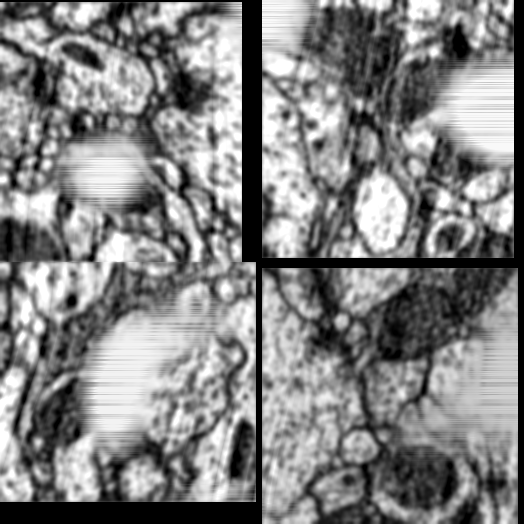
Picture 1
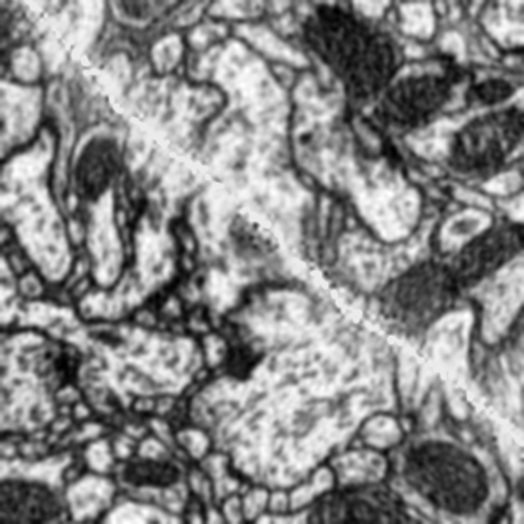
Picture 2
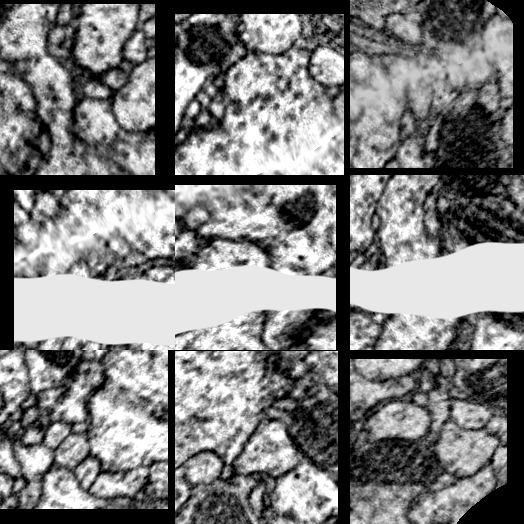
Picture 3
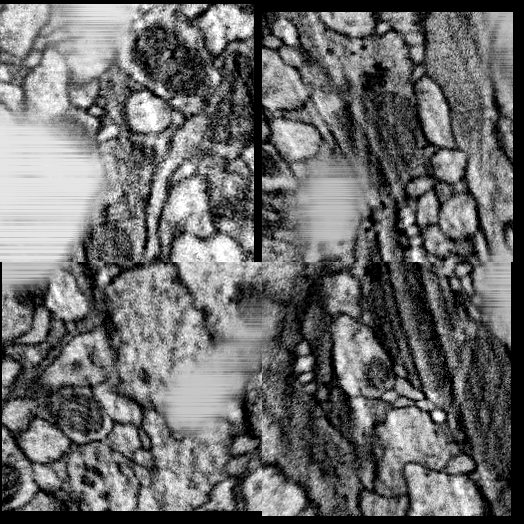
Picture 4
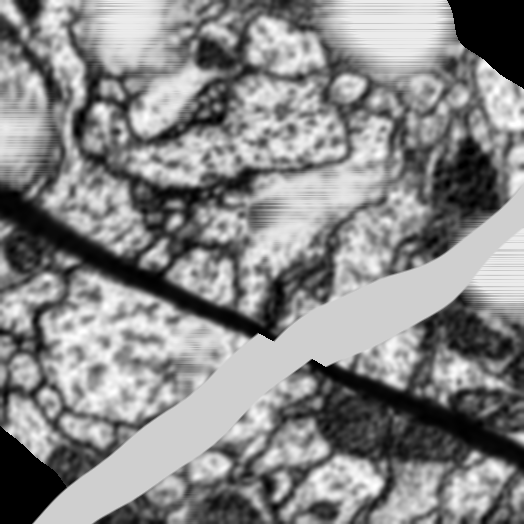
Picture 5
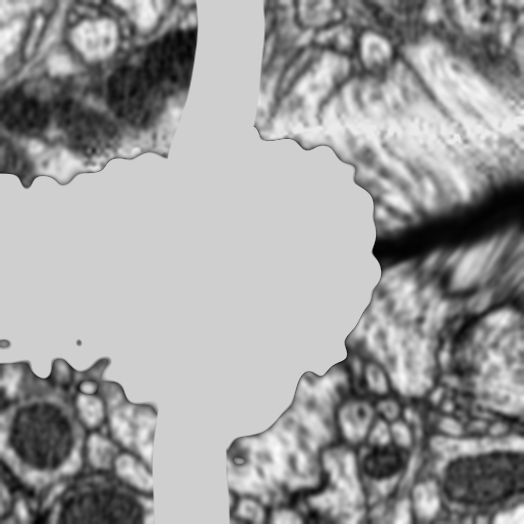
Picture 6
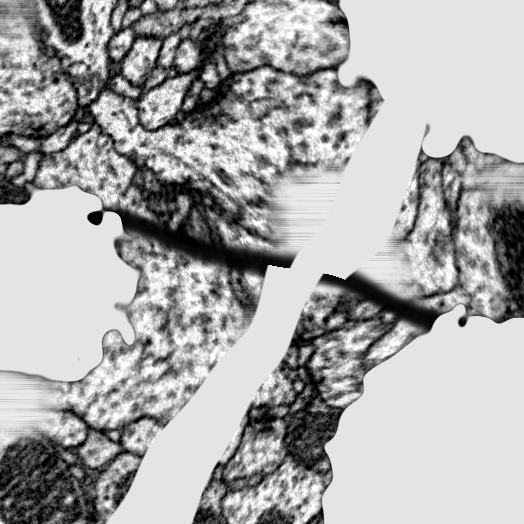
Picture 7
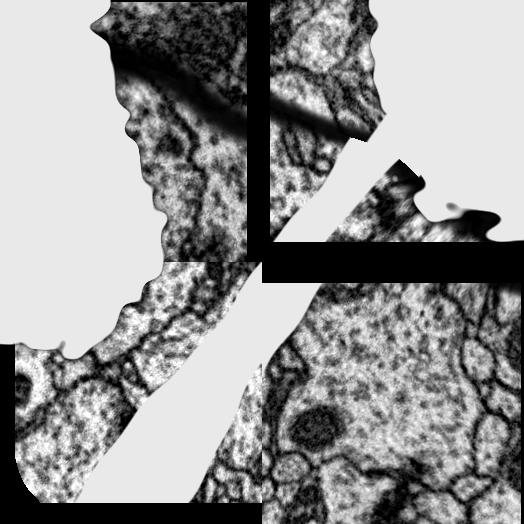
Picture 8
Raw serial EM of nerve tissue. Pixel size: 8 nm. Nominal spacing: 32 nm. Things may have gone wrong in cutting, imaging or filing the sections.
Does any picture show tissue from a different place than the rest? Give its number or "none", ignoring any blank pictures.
4

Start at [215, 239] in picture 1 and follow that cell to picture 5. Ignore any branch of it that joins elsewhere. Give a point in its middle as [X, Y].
[6, 346]

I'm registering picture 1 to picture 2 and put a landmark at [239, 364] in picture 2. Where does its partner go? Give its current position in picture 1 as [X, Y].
[185, 94]

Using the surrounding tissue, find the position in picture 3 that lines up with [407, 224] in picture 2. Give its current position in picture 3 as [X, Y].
[382, 372]

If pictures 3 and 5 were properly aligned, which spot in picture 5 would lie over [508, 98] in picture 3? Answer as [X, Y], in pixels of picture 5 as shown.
[499, 135]

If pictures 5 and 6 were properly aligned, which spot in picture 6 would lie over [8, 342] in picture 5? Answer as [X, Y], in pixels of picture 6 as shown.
[318, 523]

